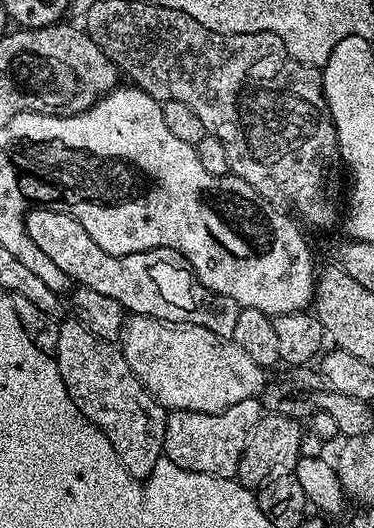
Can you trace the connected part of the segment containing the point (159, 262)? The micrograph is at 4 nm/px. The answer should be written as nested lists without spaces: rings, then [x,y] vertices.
[[[33,206],[26,211],[25,229],[31,242],[47,254],[58,273],[70,276],[74,285],[96,290],[115,298],[126,313],[135,316],[150,316],[156,320],[170,320],[176,324],[194,324],[211,330],[216,336],[232,338],[235,334],[235,321],[242,307],[231,298],[212,292],[200,278],[193,273],[189,260],[170,248],[152,248],[146,252],[132,252],[126,256],[107,254],[71,218],[59,210]]]

